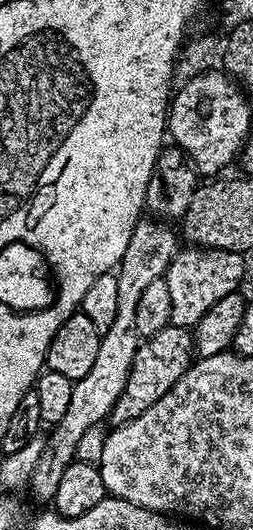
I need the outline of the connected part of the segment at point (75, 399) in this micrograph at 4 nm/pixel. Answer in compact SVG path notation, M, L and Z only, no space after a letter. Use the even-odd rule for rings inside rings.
M154 217L140 218L129 237L129 245L125 245L123 260L117 268L117 317L113 317L113 325L99 336L97 357L85 377L74 380L71 384L69 407L65 417L50 428L51 436L46 436L41 457L37 457L37 465L31 473L29 488L31 495L39 503L50 504L57 493L57 484L61 481L61 473L76 458L81 437L89 429L100 426L110 416L117 405L117 397L125 389L125 381L129 377L129 369L133 365L133 357L139 348L141 337L135 328L137 300L145 289L156 286L166 276L167 267L177 254L175 235L166 222Z

